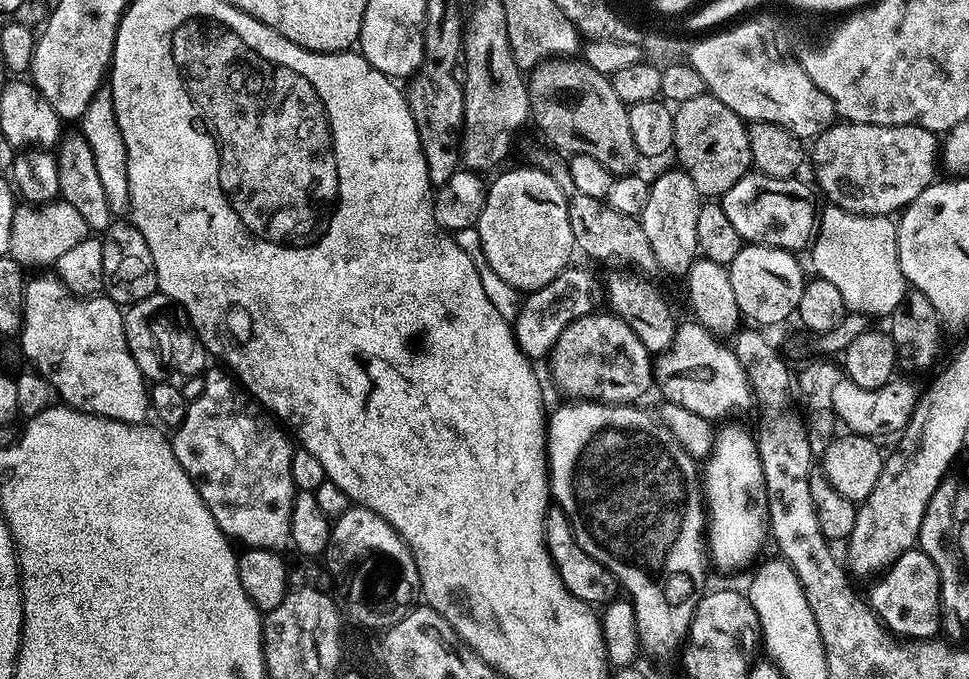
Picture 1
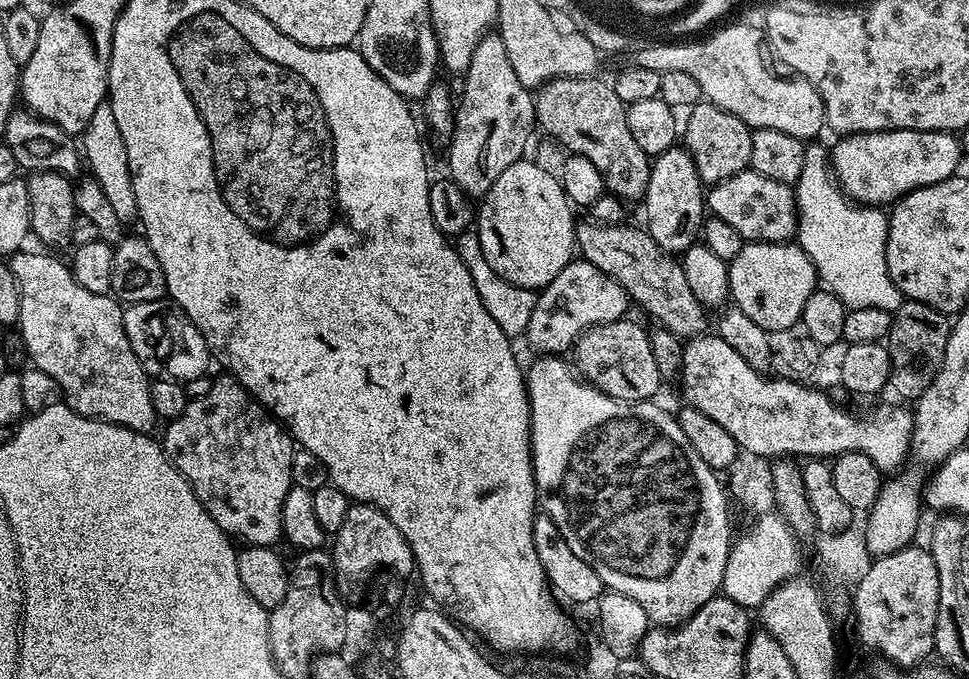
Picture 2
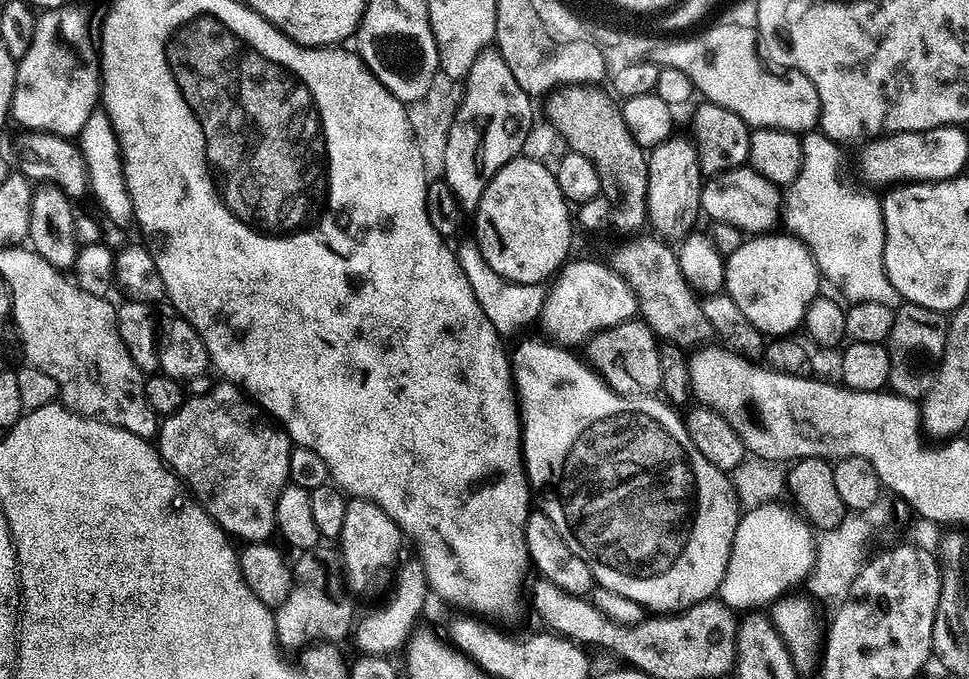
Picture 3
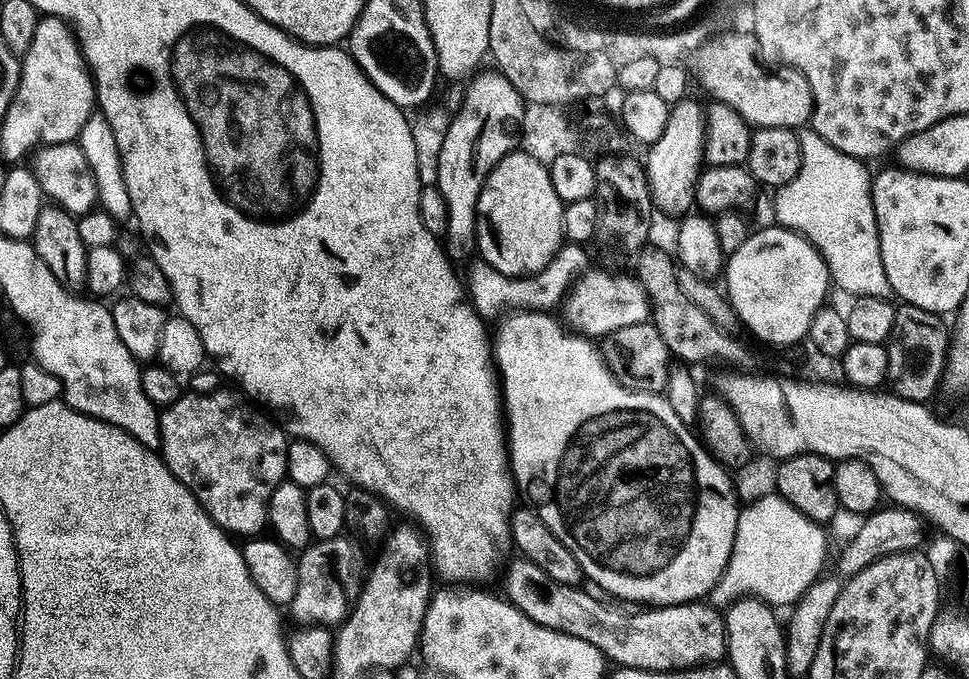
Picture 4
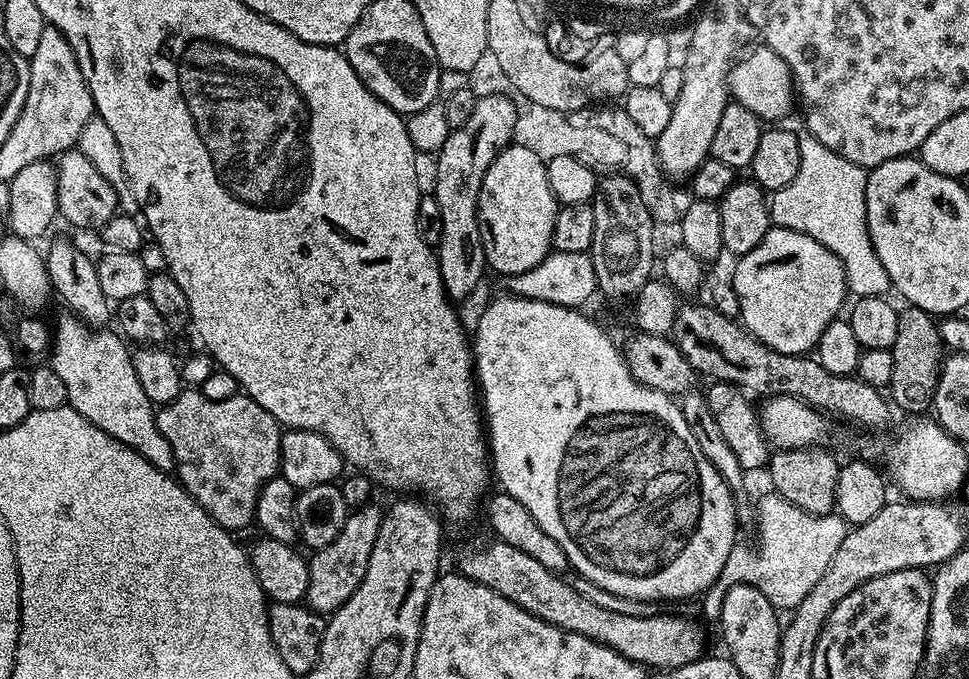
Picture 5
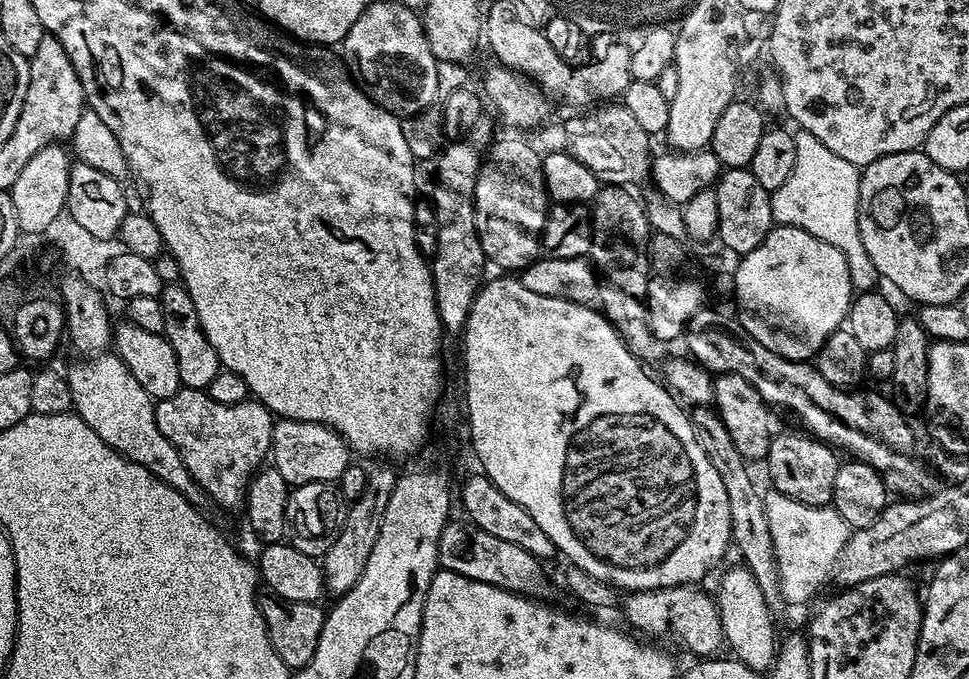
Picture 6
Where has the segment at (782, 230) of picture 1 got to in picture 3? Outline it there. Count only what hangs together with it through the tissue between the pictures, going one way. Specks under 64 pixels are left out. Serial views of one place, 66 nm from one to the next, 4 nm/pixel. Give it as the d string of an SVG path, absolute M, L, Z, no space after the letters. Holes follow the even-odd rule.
M745 166L743 168L735 168L734 170L726 170L725 172L720 172L717 176L709 176L707 179L701 183L700 186L700 210L701 213L706 217L709 216L709 221L715 222L717 224L730 224L735 228L739 228L744 234L768 234L773 231L772 228L775 224L779 225L782 220L782 192L777 185L771 184L766 178L762 178L762 174L755 172L752 167Z

